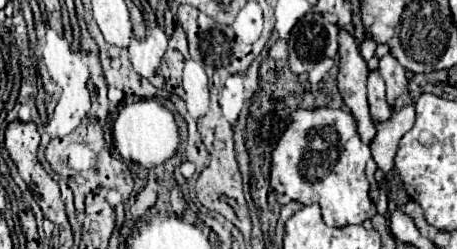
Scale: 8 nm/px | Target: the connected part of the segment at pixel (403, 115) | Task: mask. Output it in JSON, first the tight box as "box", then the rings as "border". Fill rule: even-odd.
{"box":[371,105,415,177],"border":[[[407,105],[393,113],[393,117],[377,125],[377,137],[371,141],[371,153],[377,167],[383,171],[383,177],[393,169],[393,157],[399,147],[399,139],[413,127],[415,107]]]}

